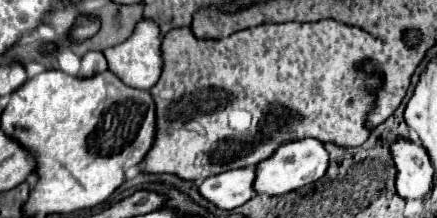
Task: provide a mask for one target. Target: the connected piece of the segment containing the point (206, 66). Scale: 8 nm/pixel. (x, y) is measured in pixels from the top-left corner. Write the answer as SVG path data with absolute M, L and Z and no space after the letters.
M318 20L312 24L302 24L302 22L286 24L284 22L284 24L266 24L266 26L256 26L256 28L252 26L252 28L234 32L228 38L220 38L220 40L214 40L214 38L198 40L198 38L194 38L192 28L188 28L188 26L170 30L162 40L164 70L162 70L162 76L156 82L156 86L150 90L156 100L158 124L156 124L156 142L146 156L146 172L156 172L156 174L172 172L172 174L182 176L184 180L194 180L200 184L208 176L214 176L214 174L220 174L220 172L226 172L232 168L254 166L254 162L262 162L262 158L270 158L270 154L274 154L274 150L278 146L282 146L282 142L294 142L294 140L312 136L322 142L336 142L340 146L364 144L372 132L372 128L368 126L368 116L370 116L370 110L374 108L374 102L378 98L378 86L384 86L384 74L380 70L364 72L364 64L366 64L366 60L378 60L376 54L380 50L382 50L382 42L378 38L364 32L362 28L346 26L336 20Z

